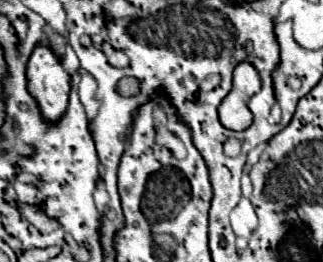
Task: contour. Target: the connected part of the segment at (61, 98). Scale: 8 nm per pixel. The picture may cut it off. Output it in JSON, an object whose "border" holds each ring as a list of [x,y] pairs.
{"border":[[[37,46],[27,62],[27,90],[35,98],[45,122],[55,124],[67,110],[69,74],[63,62],[45,46]]]}

